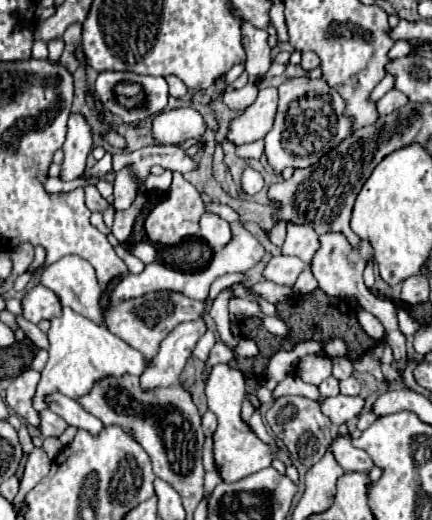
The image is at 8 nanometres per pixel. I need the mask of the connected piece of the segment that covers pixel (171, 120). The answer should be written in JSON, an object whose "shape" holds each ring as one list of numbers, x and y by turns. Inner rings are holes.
{"shape":[[192,107,164,109,152,117,152,137,160,145,180,145,188,139,198,139,206,125,198,111]]}

